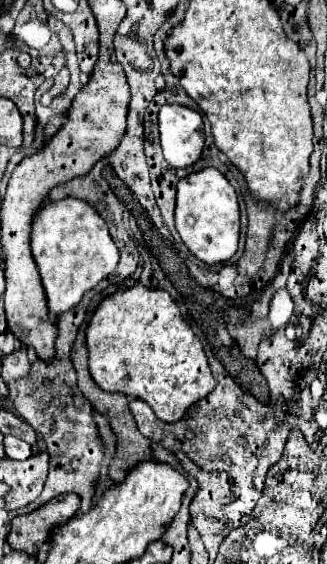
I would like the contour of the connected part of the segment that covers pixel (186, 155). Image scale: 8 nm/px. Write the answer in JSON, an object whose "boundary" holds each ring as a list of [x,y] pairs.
{"boundary":[[[165,104],[159,110],[163,156],[173,168],[193,166],[203,152],[205,134],[199,112],[181,104]]]}

